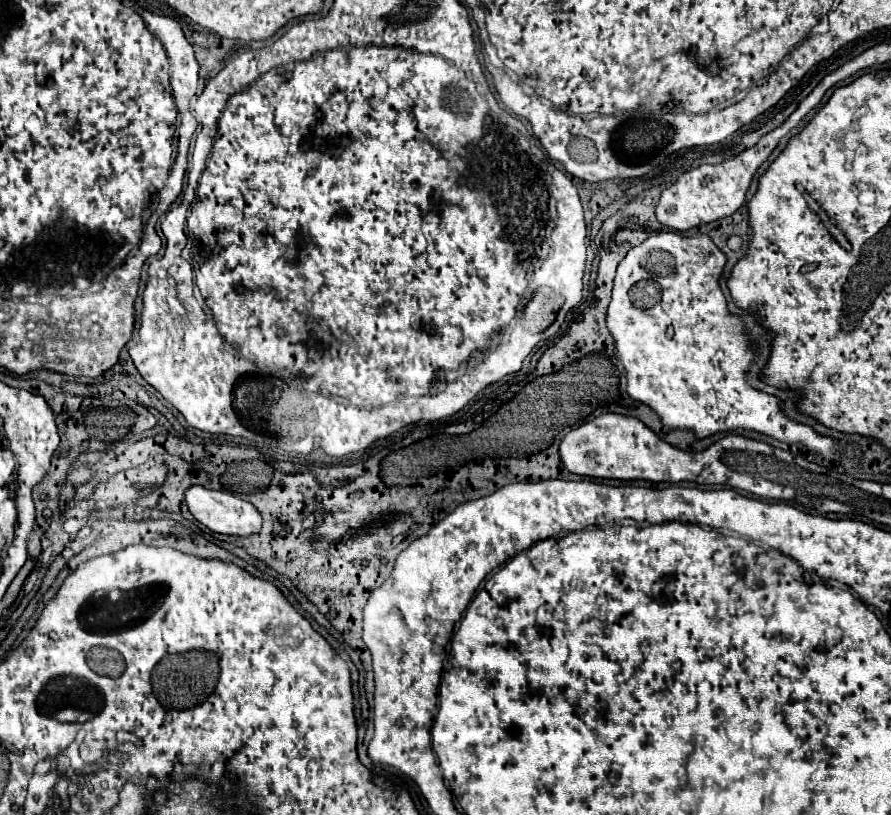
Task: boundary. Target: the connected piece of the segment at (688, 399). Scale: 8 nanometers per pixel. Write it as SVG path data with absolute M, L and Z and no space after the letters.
M655 233L651 235L649 239L645 239L641 245L637 247L631 247L629 253L625 255L625 259L619 263L617 267L617 275L615 275L615 283L613 283L613 301L609 303L609 311L607 311L607 327L615 339L615 347L617 347L617 357L621 359L621 363L625 365L627 369L627 393L649 405L653 411L659 413L661 421L669 427L677 427L677 429L691 429L695 431L695 435L699 439L703 437L709 437L713 433L723 433L723 431L731 431L731 429L753 429L757 433L765 433L777 441L783 441L783 443L803 443L811 449L815 449L817 453L823 453L827 459L837 459L839 455L839 445L835 439L831 437L821 437L817 435L811 427L807 425L801 425L801 423L795 423L795 421L789 421L781 409L779 409L779 399L775 399L773 395L767 395L767 393L761 393L761 391L755 391L753 387L747 385L745 381L745 371L747 367L753 363L753 357L755 357L755 351L749 349L749 343L747 343L747 337L743 335L743 323L741 319L737 317L731 317L727 313L727 301L723 297L723 291L719 287L719 279L721 273L723 273L723 265L725 265L725 255L717 249L717 245L707 237L707 235L693 235L693 237L681 237L679 233Z

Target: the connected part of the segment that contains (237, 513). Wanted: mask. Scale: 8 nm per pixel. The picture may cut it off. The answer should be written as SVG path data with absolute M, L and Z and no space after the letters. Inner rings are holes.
M189 487L185 493L191 515L215 533L251 535L261 529L259 511L229 491Z

